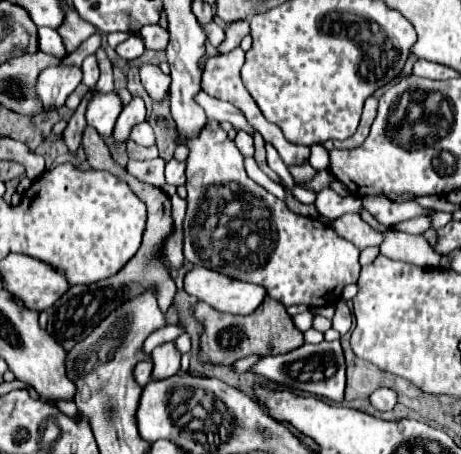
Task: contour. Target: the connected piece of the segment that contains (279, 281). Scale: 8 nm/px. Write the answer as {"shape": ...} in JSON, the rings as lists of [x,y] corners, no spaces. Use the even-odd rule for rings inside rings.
{"shape":[[[209,121],[197,137],[183,137],[175,129],[175,141],[179,145],[189,147],[187,157],[187,215],[183,223],[185,243],[183,255],[193,265],[203,265],[205,269],[219,271],[231,279],[249,281],[263,285],[269,297],[281,301],[285,307],[289,305],[307,305],[307,307],[323,307],[335,305],[341,299],[341,291],[345,285],[355,283],[359,279],[359,249],[347,239],[339,237],[331,227],[321,225],[311,217],[303,217],[293,213],[283,201],[267,193],[259,183],[247,177],[245,167],[241,163],[241,153],[235,143],[227,137],[217,121]],[[219,197],[229,201],[219,215]]]}

